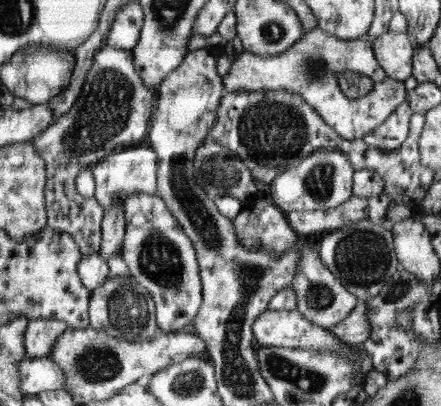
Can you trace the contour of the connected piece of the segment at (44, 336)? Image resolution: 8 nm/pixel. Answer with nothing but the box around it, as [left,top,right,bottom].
[25,319,65,358]

